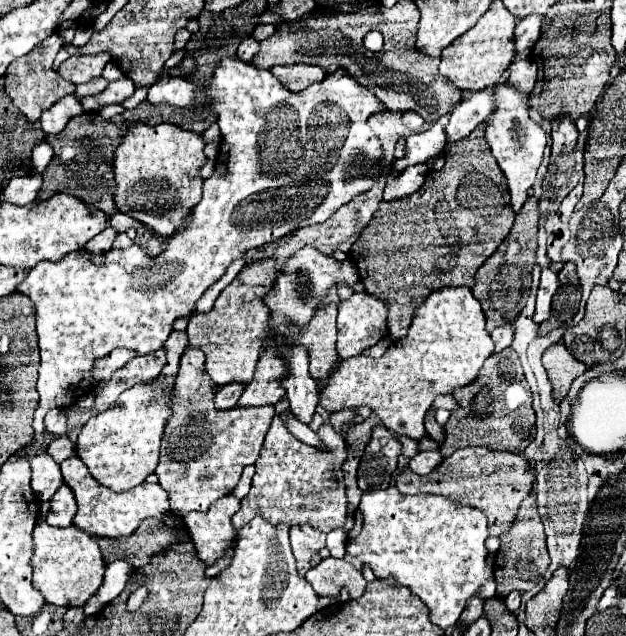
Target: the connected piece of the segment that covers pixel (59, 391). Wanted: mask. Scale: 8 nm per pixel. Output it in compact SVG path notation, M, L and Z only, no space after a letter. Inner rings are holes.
M184 50L176 51L164 64L163 76L154 84L150 86L148 90L148 102L150 104L172 104L172 106L184 106L184 108L198 108L196 102L204 100L204 98L210 98L212 102L212 108L214 108L214 114L218 114L218 126L222 130L222 152L216 160L216 170L210 178L204 180L204 194L202 194L202 200L198 202L198 206L194 206L192 214L188 216L186 220L186 228L176 232L172 238L170 238L170 244L168 248L156 256L156 258L150 258L144 254L144 250L138 246L138 244L132 244L124 250L116 250L112 248L110 252L106 254L92 254L88 250L78 250L78 252L72 252L70 256L66 256L66 260L60 260L60 262L42 262L38 266L34 266L28 276L16 286L16 292L28 296L34 304L36 304L36 330L38 330L38 338L40 338L40 356L42 356L42 362L40 362L40 378L38 378L38 394L40 394L40 406L36 410L36 414L33 417L32 426L36 430L36 434L45 433L44 416L48 410L52 408L70 408L74 404L74 400L80 396L80 394L86 394L86 392L92 392L92 386L94 386L94 380L92 380L92 368L94 368L94 362L96 358L104 358L108 356L114 348L130 348L136 352L136 356L144 356L144 354L150 354L150 352L156 352L164 346L164 342L168 340L170 332L174 330L174 320L182 318L182 316L190 316L198 298L214 284L218 282L226 268L230 266L232 260L236 260L238 256L242 256L246 250L250 248L258 248L258 246L264 246L268 242L274 242L276 238L282 238L286 234L292 234L294 230L298 228L304 228L304 226L312 226L312 224L320 224L320 222L326 222L340 206L346 204L346 192L350 192L350 188L354 188L354 184L362 184L362 180L370 180L370 172L366 172L366 168L374 168L374 164L378 164L378 160L382 160L382 148L380 148L380 140L374 136L374 132L370 130L368 126L368 118L372 114L378 114L382 112L382 102L368 90L364 88L362 84L358 84L350 74L346 74L344 70L338 70L330 76L326 76L322 82L318 84L312 84L308 86L308 90L302 90L300 94L294 94L290 92L288 88L284 88L270 70L260 70L260 68L254 68L252 64L244 64L242 60L222 60L214 72L214 76L206 82L206 88L198 88L194 82L190 80L184 80L184 78L170 78L169 70L174 67L174 61L182 59ZM274 112L290 112L290 116L294 116L294 128L298 128L298 132L306 132L306 148L302 148L302 160L298 160L298 172L270 172L270 116L274 116Z

